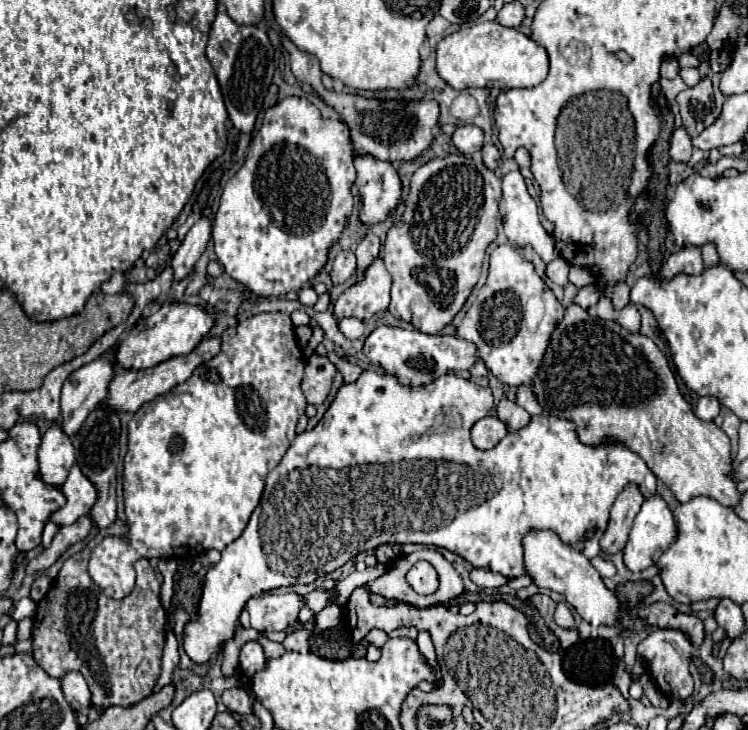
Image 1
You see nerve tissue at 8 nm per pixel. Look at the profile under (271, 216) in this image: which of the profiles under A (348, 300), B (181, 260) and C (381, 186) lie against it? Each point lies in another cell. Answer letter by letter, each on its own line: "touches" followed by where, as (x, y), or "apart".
A: apart
B: touches (212, 228)
C: touches (354, 168)

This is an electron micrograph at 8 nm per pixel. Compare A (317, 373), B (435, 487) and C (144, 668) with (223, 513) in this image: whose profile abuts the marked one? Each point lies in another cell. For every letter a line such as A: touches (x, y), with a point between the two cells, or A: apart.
A: touches (301, 381)
B: touches (260, 495)
C: touches (102, 589)

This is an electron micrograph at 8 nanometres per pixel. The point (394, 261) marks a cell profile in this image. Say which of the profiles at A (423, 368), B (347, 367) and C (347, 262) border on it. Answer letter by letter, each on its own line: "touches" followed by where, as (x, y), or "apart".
A: touches (426, 333)
B: apart
C: apart

